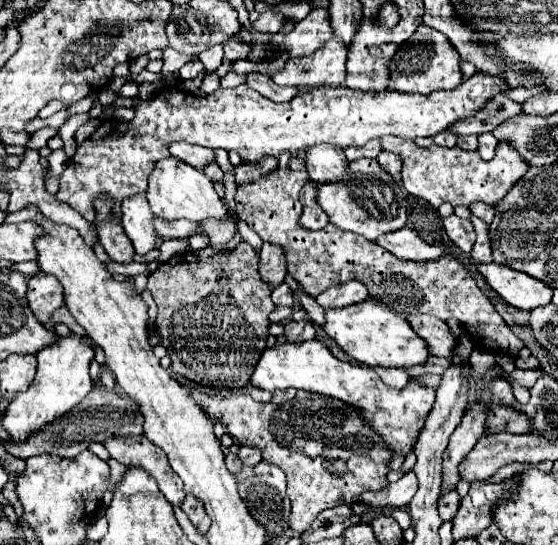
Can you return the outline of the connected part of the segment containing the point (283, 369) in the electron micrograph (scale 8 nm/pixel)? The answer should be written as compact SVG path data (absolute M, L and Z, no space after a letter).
M317 339L305 343L283 343L271 349L265 349L261 361L255 367L251 377L251 385L275 391L275 389L303 389L311 393L319 393L331 399L341 399L345 405L353 407L363 415L365 423L383 437L385 445L389 445L397 455L405 457L417 443L417 437L423 429L425 417L435 401L435 389L421 385L417 379L409 379L403 389L387 387L375 369L365 365L357 365L351 361L339 361L333 353Z

